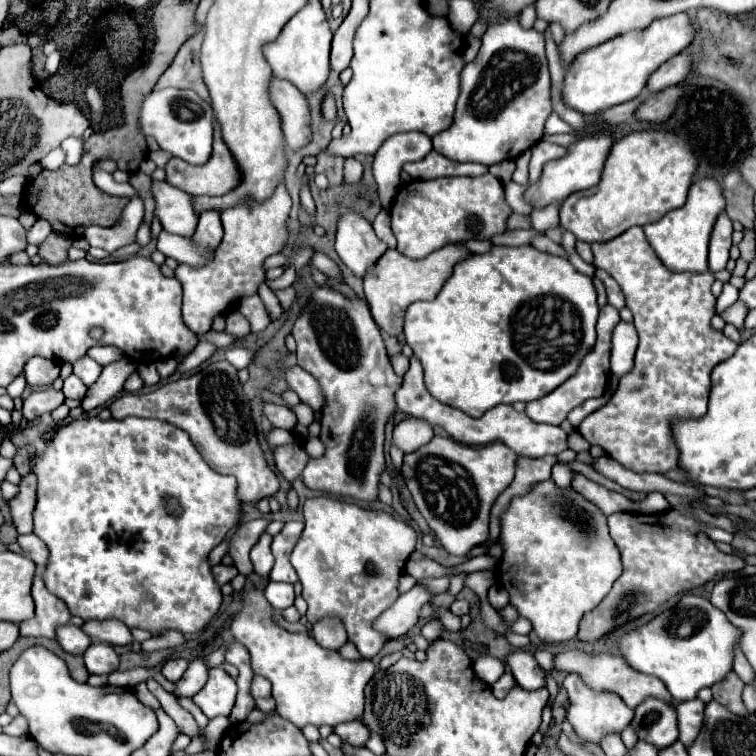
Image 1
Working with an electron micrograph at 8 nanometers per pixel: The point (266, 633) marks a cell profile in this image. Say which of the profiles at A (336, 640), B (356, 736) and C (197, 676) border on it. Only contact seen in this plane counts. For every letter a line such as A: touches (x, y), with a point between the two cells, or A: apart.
A: touches (322, 645)
B: touches (347, 721)
C: apart

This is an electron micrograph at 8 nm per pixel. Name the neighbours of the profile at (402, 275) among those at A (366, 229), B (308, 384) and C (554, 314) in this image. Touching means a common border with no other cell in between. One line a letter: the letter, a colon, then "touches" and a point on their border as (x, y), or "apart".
A: touches (375, 263)
B: apart
C: touches (436, 295)

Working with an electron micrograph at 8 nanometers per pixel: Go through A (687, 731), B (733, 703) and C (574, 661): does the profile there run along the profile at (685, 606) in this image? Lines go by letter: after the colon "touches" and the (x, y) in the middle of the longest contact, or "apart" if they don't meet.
A: touches (685, 700)
B: touches (722, 679)
C: touches (648, 674)

